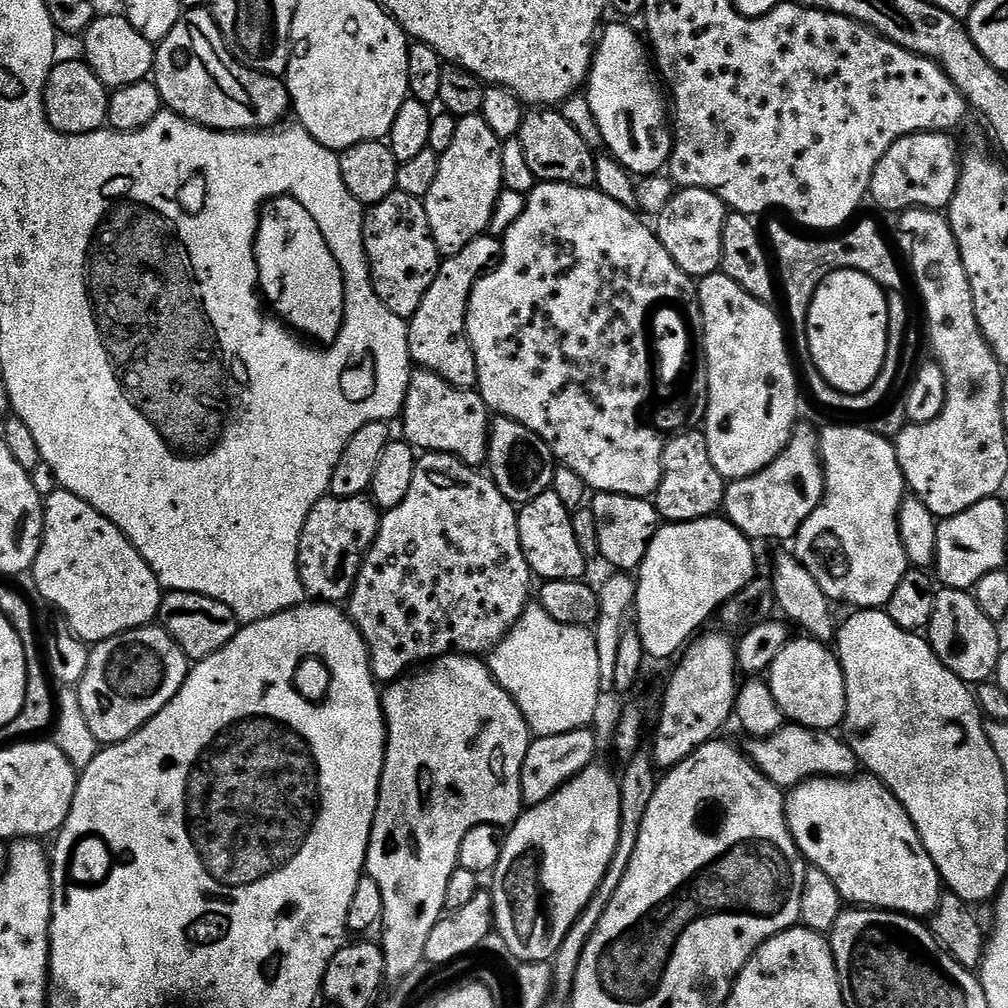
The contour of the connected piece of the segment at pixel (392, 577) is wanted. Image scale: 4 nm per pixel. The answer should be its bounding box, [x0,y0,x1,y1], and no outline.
[346,451,534,682]

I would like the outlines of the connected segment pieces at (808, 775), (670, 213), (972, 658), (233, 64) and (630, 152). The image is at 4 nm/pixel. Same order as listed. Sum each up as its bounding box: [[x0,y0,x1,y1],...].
[[746,726,858,790],[654,188,730,278],[926,587,1002,686],[154,7,290,132],[586,23,674,178]]

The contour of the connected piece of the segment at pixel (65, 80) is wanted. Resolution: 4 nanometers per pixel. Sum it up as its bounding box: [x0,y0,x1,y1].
[44,59,109,136]

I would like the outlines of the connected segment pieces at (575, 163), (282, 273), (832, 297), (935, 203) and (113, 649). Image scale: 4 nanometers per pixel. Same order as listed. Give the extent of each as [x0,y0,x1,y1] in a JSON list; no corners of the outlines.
[[518,106,596,188],[256,196,344,346],[808,269,888,394],[870,132,961,214],[78,626,189,744]]

